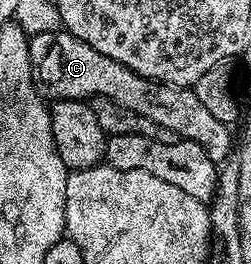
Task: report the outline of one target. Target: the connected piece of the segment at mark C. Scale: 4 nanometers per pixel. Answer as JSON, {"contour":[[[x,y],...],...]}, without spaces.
{"contour":[[[63,28],[32,35],[28,50],[36,91],[45,102],[88,101],[93,97],[105,97],[118,103],[118,107],[126,107],[126,111],[134,111],[174,131],[174,135],[178,135],[182,141],[198,143],[198,147],[202,147],[212,161],[224,163],[229,160],[228,152],[234,149],[233,130],[226,123],[218,123],[218,119],[214,119],[214,115],[210,115],[210,111],[198,103],[195,88],[146,79],[130,71],[130,67],[118,63],[118,59],[110,59],[110,55],[94,51],[90,43],[82,43],[82,39]]]}

